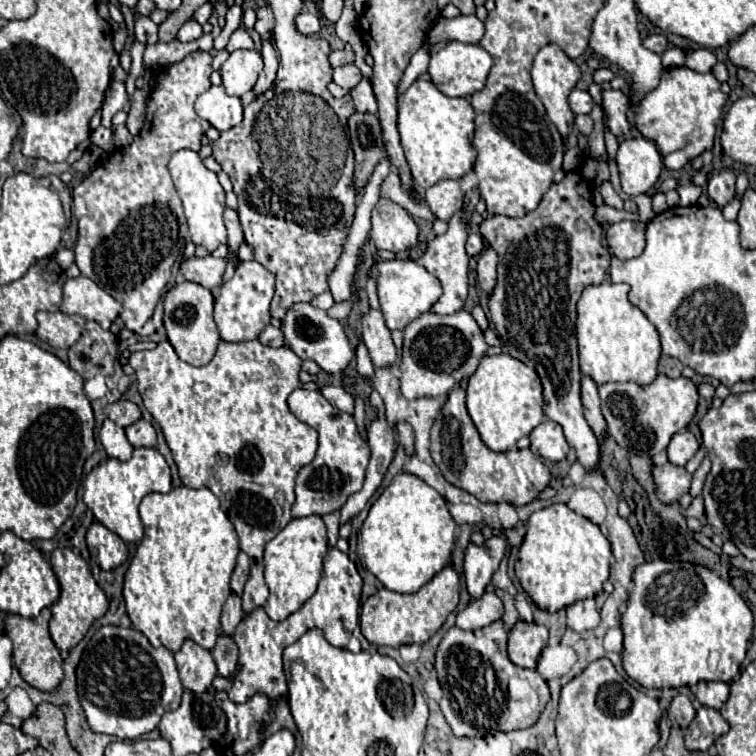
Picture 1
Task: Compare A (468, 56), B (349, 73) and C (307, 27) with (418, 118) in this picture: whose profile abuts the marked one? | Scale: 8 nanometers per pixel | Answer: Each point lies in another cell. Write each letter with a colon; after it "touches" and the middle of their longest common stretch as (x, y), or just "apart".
A: touches (444, 93)
B: apart
C: apart

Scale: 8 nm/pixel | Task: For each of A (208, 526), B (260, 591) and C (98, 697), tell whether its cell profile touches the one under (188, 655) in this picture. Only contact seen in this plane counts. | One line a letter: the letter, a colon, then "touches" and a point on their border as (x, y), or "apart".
A: touches (195, 643)
B: apart
C: touches (177, 670)

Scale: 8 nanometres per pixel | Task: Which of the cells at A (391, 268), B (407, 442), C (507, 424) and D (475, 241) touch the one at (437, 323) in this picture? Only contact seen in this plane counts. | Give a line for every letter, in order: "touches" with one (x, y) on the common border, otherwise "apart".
A: touches (415, 319)
B: apart
C: touches (476, 367)
D: apart

